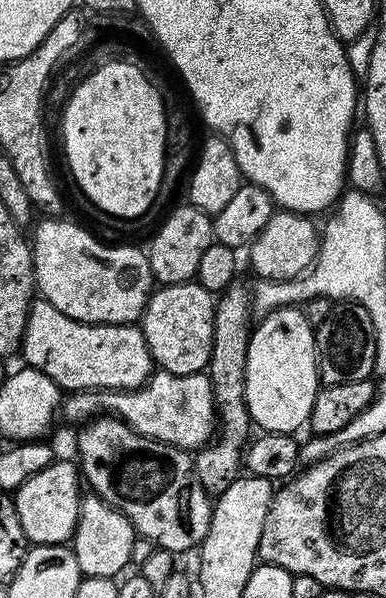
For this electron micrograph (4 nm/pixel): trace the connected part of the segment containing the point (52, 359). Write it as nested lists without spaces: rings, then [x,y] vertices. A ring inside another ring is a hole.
[[[36,299],[29,310],[25,326],[21,356],[24,356],[26,367],[36,368],[48,375],[61,390],[81,392],[84,390],[130,390],[142,388],[153,375],[151,351],[145,342],[142,327],[135,324],[86,324],[77,322],[61,310],[57,310],[47,300]]]

